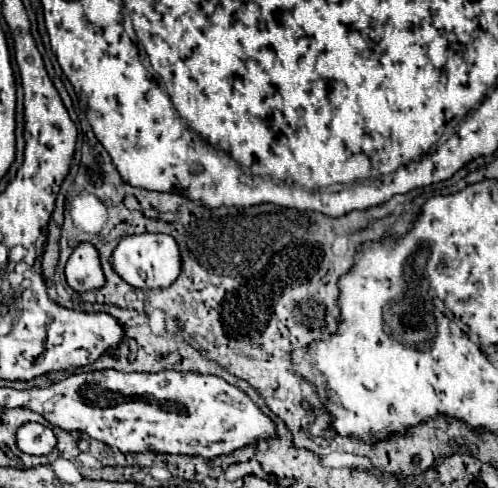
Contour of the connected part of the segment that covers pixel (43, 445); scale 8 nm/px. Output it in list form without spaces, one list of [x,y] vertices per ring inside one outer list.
[[[28,422],[16,432],[16,444],[26,454],[48,456],[56,448],[56,442],[58,440],[56,440],[52,428],[36,424],[36,422]]]

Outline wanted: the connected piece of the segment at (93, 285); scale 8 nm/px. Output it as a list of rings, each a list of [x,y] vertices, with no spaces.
[[[82,242],[66,264],[66,282],[76,292],[88,292],[102,288],[106,284],[104,270],[100,264],[100,254],[90,242]]]

